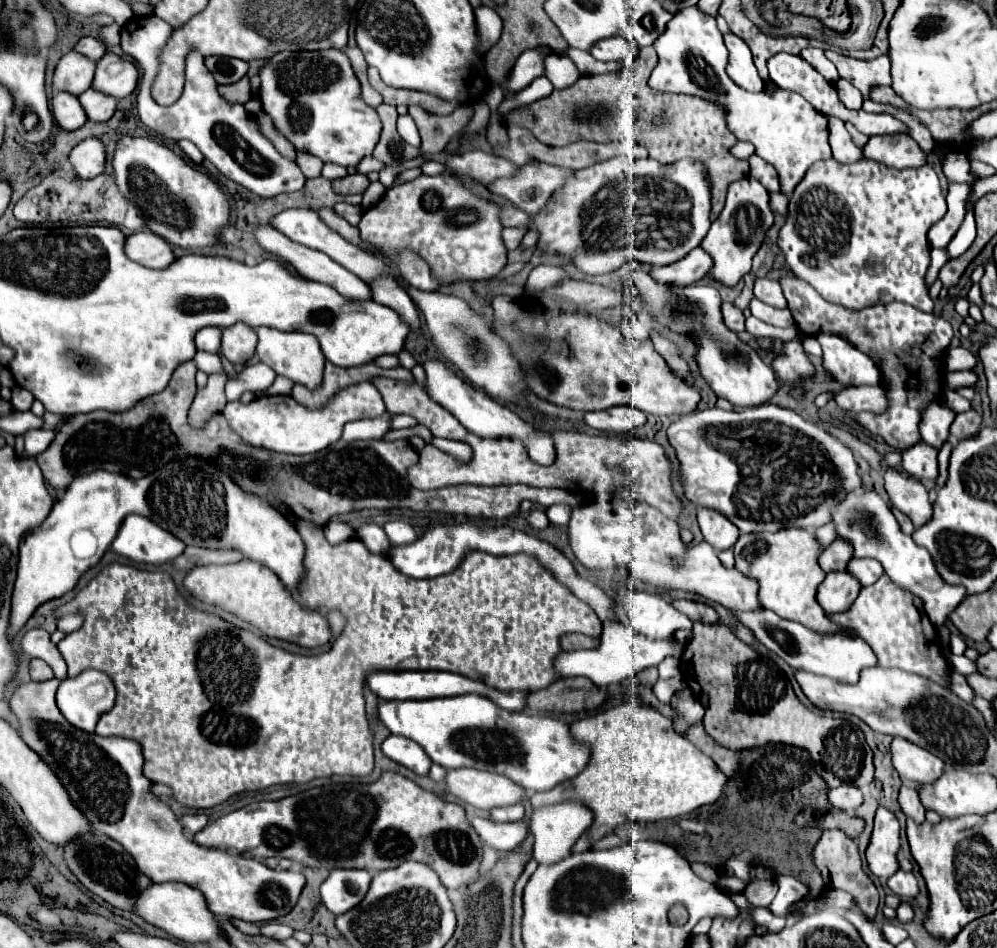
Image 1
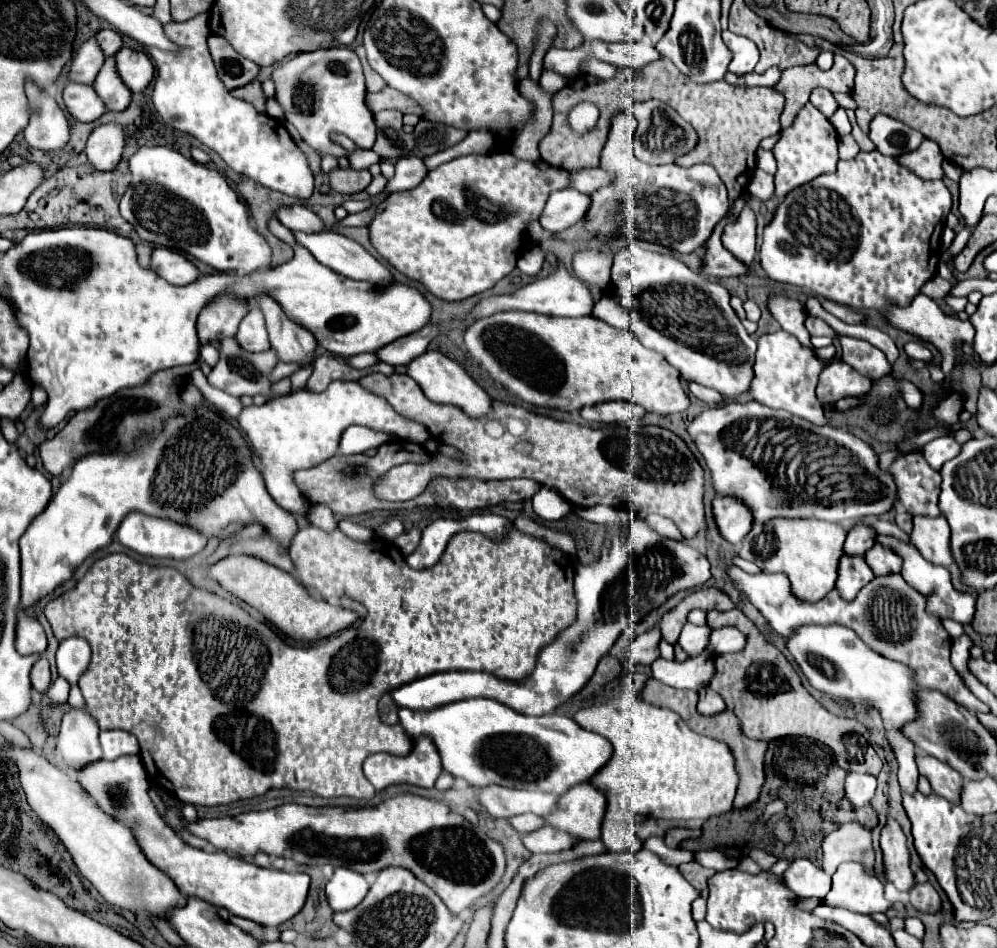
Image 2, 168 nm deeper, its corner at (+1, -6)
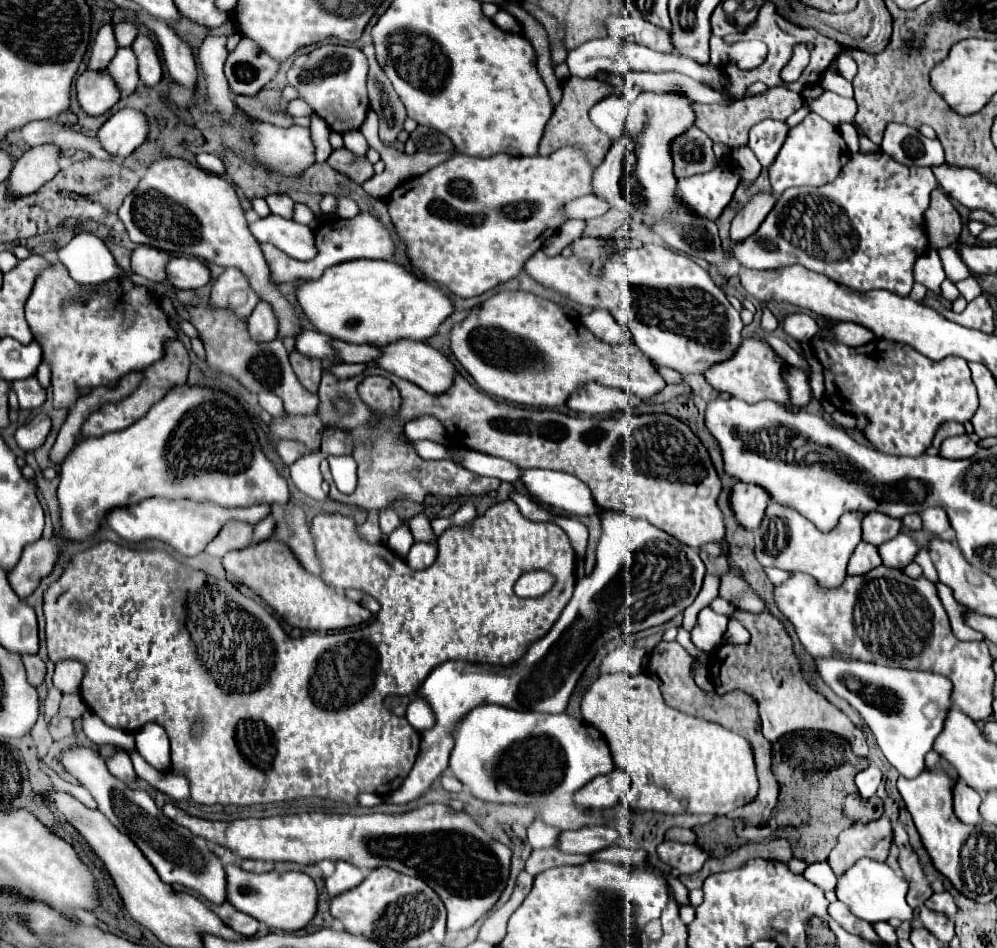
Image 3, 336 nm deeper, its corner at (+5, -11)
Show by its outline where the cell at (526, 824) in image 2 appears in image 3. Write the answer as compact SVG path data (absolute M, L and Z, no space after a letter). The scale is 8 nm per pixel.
M535 820L531 826L529 826L529 832L527 832L527 838L529 838L529 844L533 848L551 848L557 844L557 836L559 836L561 830L541 822L541 820Z

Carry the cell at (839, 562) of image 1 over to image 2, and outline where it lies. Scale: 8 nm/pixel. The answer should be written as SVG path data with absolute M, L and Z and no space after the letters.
M867 521L855 523L847 535L845 553L847 555L865 555L865 551L869 551L875 545L875 537L877 537L877 531Z

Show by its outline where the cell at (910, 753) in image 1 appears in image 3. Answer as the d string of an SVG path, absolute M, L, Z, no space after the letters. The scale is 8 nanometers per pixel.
M957 780L957 784L953 784L953 812L961 822L979 824L979 804L981 794L977 790L969 788L963 780Z

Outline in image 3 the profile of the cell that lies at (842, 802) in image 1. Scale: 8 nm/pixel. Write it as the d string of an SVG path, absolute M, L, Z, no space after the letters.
M869 766L867 770L863 770L855 776L855 786L859 790L859 796L865 798L865 800L875 796L875 790L877 790L879 782L881 782L881 772L879 772L877 766Z

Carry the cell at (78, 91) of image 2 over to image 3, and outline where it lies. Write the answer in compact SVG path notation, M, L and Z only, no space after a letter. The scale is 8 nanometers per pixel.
M107 70L83 72L77 78L75 88L77 88L77 102L87 116L101 116L119 100L119 90L109 78Z

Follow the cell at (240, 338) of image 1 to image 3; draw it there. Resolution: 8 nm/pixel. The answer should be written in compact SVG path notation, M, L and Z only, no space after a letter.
M257 304L257 308L253 310L253 314L247 318L247 328L249 328L249 336L253 336L253 340L261 340L261 342L269 342L277 338L277 320L273 318L273 310L269 304Z

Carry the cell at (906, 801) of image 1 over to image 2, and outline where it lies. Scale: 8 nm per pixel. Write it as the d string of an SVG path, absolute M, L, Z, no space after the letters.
M805 625L787 639L787 647L815 689L839 699L849 699L881 719L885 737L899 763L899 785L903 791L915 791L919 777L915 763L917 749L915 743L903 735L903 727L919 717L917 691L921 687L915 681L915 671L875 653L869 645L861 643L853 631L841 625Z

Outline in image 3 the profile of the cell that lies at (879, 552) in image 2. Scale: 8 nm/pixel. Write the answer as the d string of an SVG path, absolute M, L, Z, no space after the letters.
M897 534L893 540L879 546L883 566L887 568L905 568L917 554L917 544L907 534Z

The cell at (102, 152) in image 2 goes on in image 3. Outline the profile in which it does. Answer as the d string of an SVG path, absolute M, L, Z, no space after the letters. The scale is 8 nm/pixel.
M139 110L115 112L97 132L97 140L103 150L117 158L127 158L147 138L147 118Z

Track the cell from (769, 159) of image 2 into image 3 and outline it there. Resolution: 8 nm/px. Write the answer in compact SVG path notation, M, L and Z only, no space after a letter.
M763 120L751 128L749 148L753 150L753 154L757 156L757 160L765 170L775 160L787 132L789 128L785 126L785 122L777 122L777 120Z

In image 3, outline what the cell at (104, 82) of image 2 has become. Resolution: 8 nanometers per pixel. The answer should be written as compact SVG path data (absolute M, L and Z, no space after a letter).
M119 48L113 60L107 66L109 76L113 76L113 82L121 88L121 96L129 96L135 92L139 84L137 76L137 58L131 52L131 48Z

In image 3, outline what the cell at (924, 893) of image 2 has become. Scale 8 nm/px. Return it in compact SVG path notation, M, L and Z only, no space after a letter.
M941 892L941 894L933 894L929 900L925 900L925 906L931 908L931 910L937 910L937 912L943 912L945 916L953 916L955 914L955 902L951 898L949 892Z

